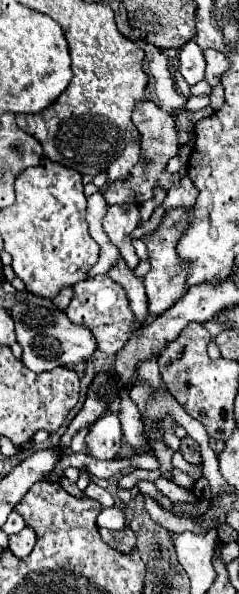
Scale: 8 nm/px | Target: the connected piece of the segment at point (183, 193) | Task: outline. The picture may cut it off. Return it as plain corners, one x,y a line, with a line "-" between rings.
189,174
181,176
179,184
175,184
169,192
167,192
167,198
163,200
163,206
167,210
171,208
177,208
177,206
187,206
187,208
193,208
197,200
197,188
193,186
193,180
189,178

